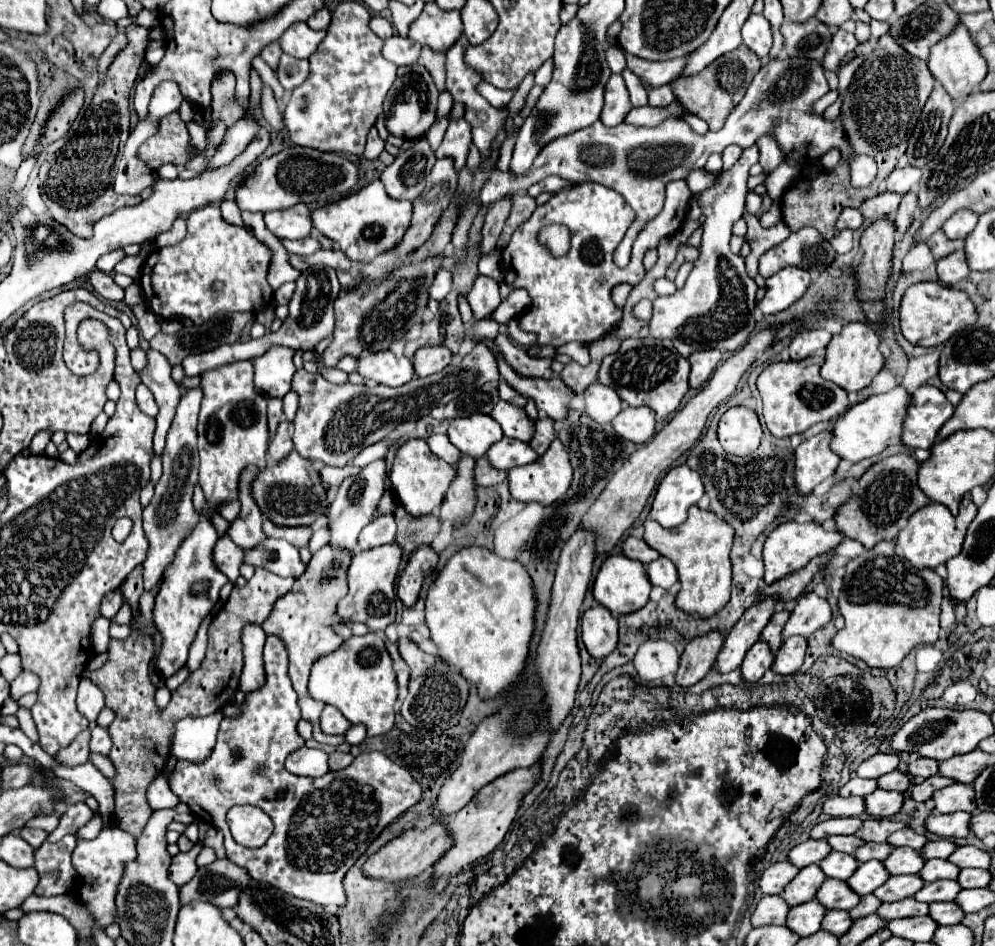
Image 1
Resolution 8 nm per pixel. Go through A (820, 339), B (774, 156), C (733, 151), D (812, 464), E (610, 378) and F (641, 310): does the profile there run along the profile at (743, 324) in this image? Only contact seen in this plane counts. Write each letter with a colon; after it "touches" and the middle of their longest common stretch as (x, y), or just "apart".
A: apart
B: touches (759, 151)
C: touches (734, 162)
D: apart
E: touches (672, 343)
F: touches (652, 312)

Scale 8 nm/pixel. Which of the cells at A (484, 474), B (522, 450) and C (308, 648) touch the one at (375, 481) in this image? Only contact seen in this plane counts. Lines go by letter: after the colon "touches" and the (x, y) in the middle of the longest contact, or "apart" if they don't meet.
A: apart
B: apart
C: touches (340, 547)

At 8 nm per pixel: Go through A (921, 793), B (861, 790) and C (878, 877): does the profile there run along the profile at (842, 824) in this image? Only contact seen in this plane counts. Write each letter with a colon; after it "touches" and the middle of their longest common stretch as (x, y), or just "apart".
A: apart
B: apart
C: apart

